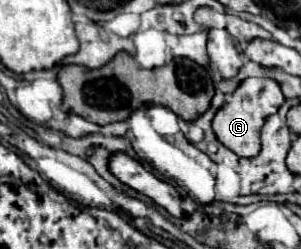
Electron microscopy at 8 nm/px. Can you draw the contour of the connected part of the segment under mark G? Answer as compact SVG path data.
M244 79L238 89L232 93L230 103L224 103L214 119L212 129L218 137L218 141L234 151L240 157L256 157L260 153L260 129L268 115L276 113L278 107L284 103L284 95L280 91L280 85L274 79Z

